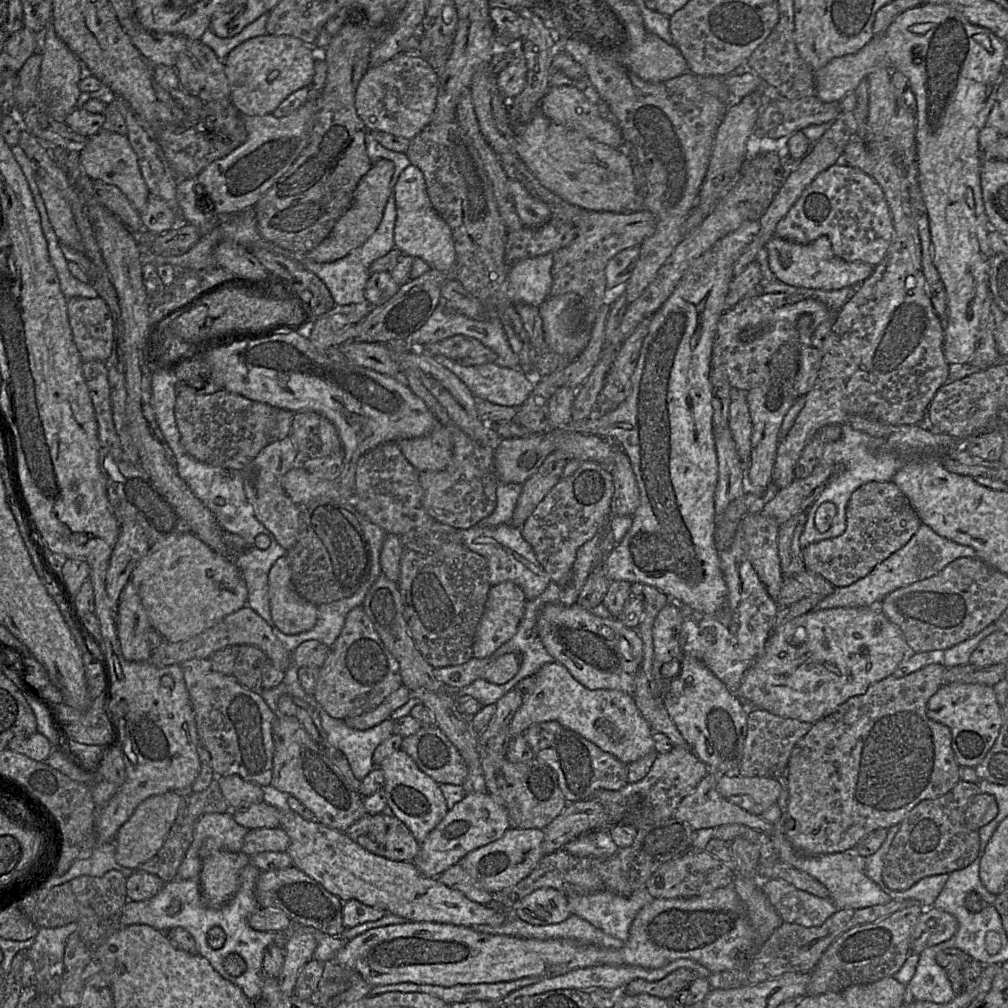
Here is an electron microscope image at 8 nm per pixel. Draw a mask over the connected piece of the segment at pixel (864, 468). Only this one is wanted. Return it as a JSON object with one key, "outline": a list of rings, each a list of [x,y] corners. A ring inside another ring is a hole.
{"outline":[[[848,424],[841,425],[841,429],[842,434],[839,440],[821,444],[821,454],[818,462],[831,465],[834,468],[834,476],[817,500],[807,509],[807,521],[800,536],[802,549],[811,543],[842,535],[847,526],[846,507],[854,491],[868,483],[892,482],[895,473],[905,464],[905,459],[901,459],[895,451],[888,449],[883,439],[868,436],[853,429]],[[825,503],[834,504],[836,514],[831,527],[826,532],[820,532],[815,525],[815,516],[819,507]]]}

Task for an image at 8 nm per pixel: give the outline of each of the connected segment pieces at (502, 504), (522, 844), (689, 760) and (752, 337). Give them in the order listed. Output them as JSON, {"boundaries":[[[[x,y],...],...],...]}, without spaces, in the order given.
{"boundaries":[[[[498,483],[496,489],[496,507],[490,516],[484,518],[478,524],[495,527],[510,523],[521,491],[522,484]]],[[[509,828],[498,840],[467,853],[458,862],[478,884],[494,894],[526,878],[538,865],[544,854],[541,844],[543,829]]],[[[673,747],[670,752],[657,756],[648,774],[640,781],[628,783],[616,791],[597,790],[590,799],[600,802],[614,812],[623,813],[624,823],[620,824],[631,825],[636,829],[641,829],[671,818],[680,802],[696,789],[709,771],[709,767],[689,747]]],[[[768,293],[744,297],[719,318],[711,367],[724,366],[732,388],[748,392],[767,378],[769,360],[780,346],[799,344],[801,366],[795,390],[798,398],[803,397],[815,385],[822,357],[833,344],[834,319],[835,314],[823,302],[801,295]]]]}

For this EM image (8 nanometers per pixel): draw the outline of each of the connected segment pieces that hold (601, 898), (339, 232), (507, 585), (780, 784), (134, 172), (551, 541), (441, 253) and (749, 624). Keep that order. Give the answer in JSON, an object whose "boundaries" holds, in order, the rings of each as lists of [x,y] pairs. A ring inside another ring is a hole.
{"boundaries":[[[[646,886],[628,897],[599,891],[567,898],[571,915],[588,921],[604,933],[623,942],[628,940],[630,926],[637,913],[654,900]]],[[[380,159],[373,163],[371,169],[360,179],[352,205],[337,221],[331,233],[307,257],[317,263],[330,263],[348,255],[363,245],[379,226],[390,194],[390,182],[394,173],[394,163]]],[[[511,581],[491,586],[477,625],[473,657],[490,656],[515,635],[526,601],[522,589]]],[[[719,773],[717,781],[717,789],[722,797],[758,816],[777,804],[784,787],[784,781],[776,777],[744,777]]],[[[100,129],[88,138],[85,147],[77,154],[77,163],[92,180],[118,187],[138,211],[145,207],[150,191],[141,174],[137,154],[126,135]]],[[[584,461],[573,475],[561,478],[527,518],[521,528],[522,537],[531,545],[551,582],[560,587],[570,583],[577,550],[609,525],[613,492],[613,477],[608,468]]],[[[410,164],[400,174],[394,192],[397,211],[394,227],[395,247],[403,254],[423,259],[430,268],[451,273],[456,264],[451,230],[431,204],[423,172],[417,166]]],[[[740,524],[730,547],[719,552],[721,570],[727,586],[727,600],[716,614],[683,608],[680,647],[684,654],[700,660],[735,696],[739,697],[746,671],[762,654],[773,631],[779,606],[769,596],[746,556]]]]}

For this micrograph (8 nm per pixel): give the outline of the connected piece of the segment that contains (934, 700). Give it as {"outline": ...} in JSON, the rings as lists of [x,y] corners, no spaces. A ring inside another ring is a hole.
{"outline":[[[951,683],[941,686],[929,699],[926,709],[927,716],[948,726],[952,733],[952,748],[960,767],[976,767],[985,758],[994,745],[1002,726],[1002,708],[997,702],[992,686],[972,683]]]}

